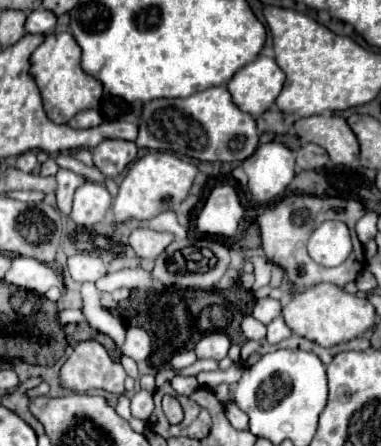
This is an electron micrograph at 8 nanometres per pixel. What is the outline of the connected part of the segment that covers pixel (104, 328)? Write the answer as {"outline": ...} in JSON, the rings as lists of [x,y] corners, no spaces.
{"outline":[[[85,282],[83,288],[81,288],[81,296],[83,296],[83,314],[85,314],[87,322],[89,322],[95,330],[111,336],[117,346],[123,346],[123,344],[125,344],[125,336],[127,336],[127,328],[123,326],[121,320],[113,318],[113,316],[101,306],[101,302],[99,302],[99,290],[95,288],[95,284]]]}

